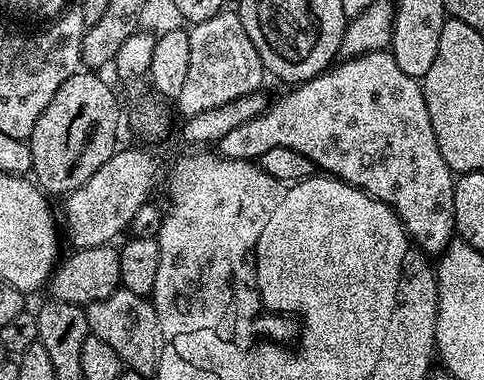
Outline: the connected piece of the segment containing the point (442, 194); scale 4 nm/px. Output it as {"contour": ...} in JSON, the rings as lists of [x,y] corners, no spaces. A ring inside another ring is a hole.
{"contour":[[[383,49],[381,51],[373,51],[367,55],[357,55],[354,59],[343,58],[337,65],[331,66],[323,71],[321,75],[317,75],[316,78],[310,79],[306,83],[297,84],[293,89],[287,91],[290,92],[283,99],[278,99],[275,103],[273,100],[266,110],[262,114],[257,115],[252,121],[244,121],[244,125],[230,130],[216,145],[217,154],[224,159],[249,159],[256,161],[261,155],[268,153],[268,149],[276,149],[277,147],[296,149],[296,153],[304,153],[304,157],[308,157],[313,161],[315,168],[319,172],[340,179],[344,183],[351,183],[351,185],[358,187],[374,199],[387,203],[398,214],[398,219],[405,227],[406,234],[417,245],[419,251],[430,257],[441,255],[444,248],[450,246],[456,235],[454,229],[454,180],[456,175],[455,172],[450,170],[450,166],[444,161],[444,157],[440,157],[440,145],[436,145],[436,133],[432,133],[432,121],[428,117],[428,105],[424,105],[424,93],[422,92],[421,82],[417,78],[404,73],[400,66],[396,65],[391,52]]]}

